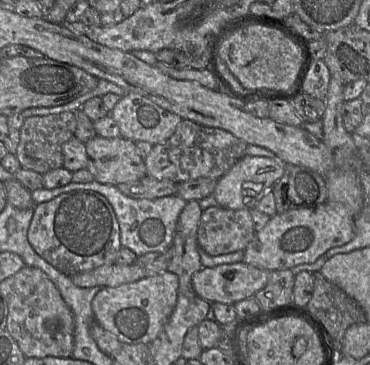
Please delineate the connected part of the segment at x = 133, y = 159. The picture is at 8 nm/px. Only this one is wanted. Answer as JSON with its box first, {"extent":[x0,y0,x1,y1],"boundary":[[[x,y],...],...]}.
{"extent":[85,135,147,186],"boundary":[[[96,135],[85,146],[87,168],[99,183],[118,186],[147,175],[145,161],[129,139]]]}

